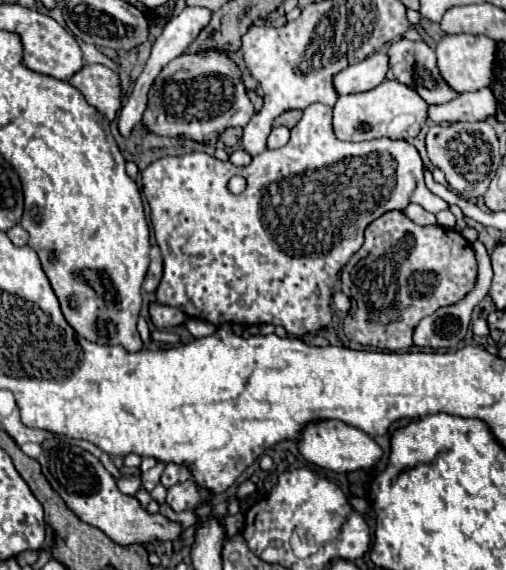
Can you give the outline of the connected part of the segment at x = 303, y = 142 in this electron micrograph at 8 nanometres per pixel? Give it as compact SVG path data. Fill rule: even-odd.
M323 103L309 105L303 111L301 121L291 129L291 139L287 145L275 151L263 151L259 157L253 157L253 161L247 167L237 167L231 165L231 161L219 161L209 153L187 153L181 157L163 157L153 161L141 175L143 181L143 193L149 201L151 207L151 223L153 223L153 233L157 237L157 245L163 255L163 279L157 287L157 301L161 305L171 305L179 307L187 317L203 319L213 325L221 323L239 323L239 325L261 325L261 323L273 323L273 325L283 325L285 331L293 337L303 337L309 331L319 331L331 321L331 295L333 295L333 285L339 279L339 271L343 265L349 261L349 257L363 245L363 229L381 217L383 213L391 209L403 211L409 203L421 205L429 213L439 213L441 209L447 209L447 203L433 195L425 187L423 179L423 163L417 153L417 149L407 143L407 141L393 141L393 139L371 139L371 141L361 141L361 143L347 143L339 141L333 133L331 125L333 109ZM233 175L241 175L247 179L247 189L239 195L233 195L227 191L227 181Z

